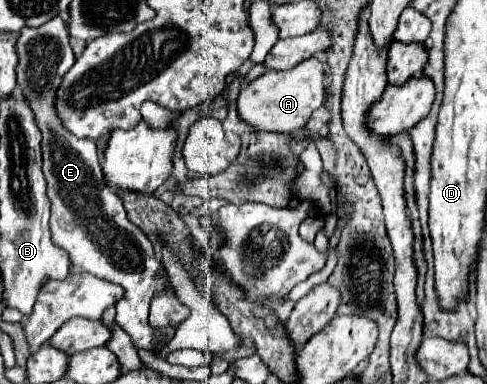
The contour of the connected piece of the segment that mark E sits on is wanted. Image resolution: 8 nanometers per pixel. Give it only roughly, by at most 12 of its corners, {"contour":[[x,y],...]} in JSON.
{"contour":[[61,17],[21,29],[17,85],[43,133],[51,237],[125,289],[115,323],[157,353],[155,247],[53,99],[75,63]]}

